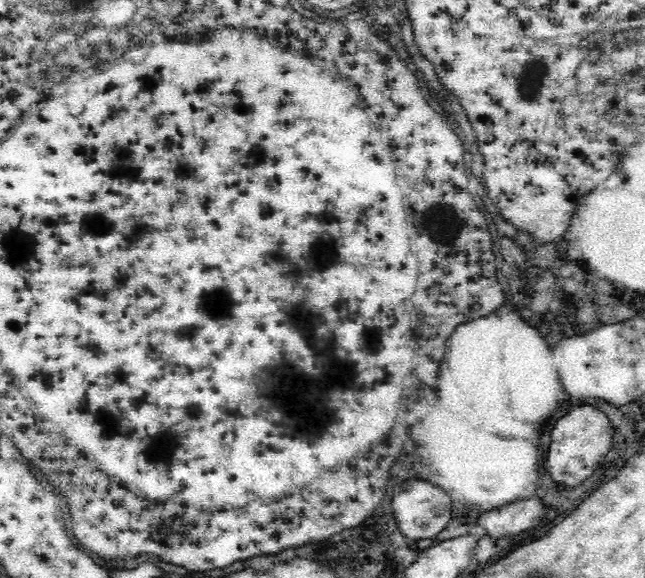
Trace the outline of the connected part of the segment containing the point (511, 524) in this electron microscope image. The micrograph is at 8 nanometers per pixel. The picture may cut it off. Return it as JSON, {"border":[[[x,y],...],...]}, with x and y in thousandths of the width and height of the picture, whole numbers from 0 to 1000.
{"border":[[[822,856],[753,886],[753,893],[741,900],[741,907],[753,915],[753,926],[775,931],[831,910],[840,893],[843,872],[837,869],[834,856]]]}

